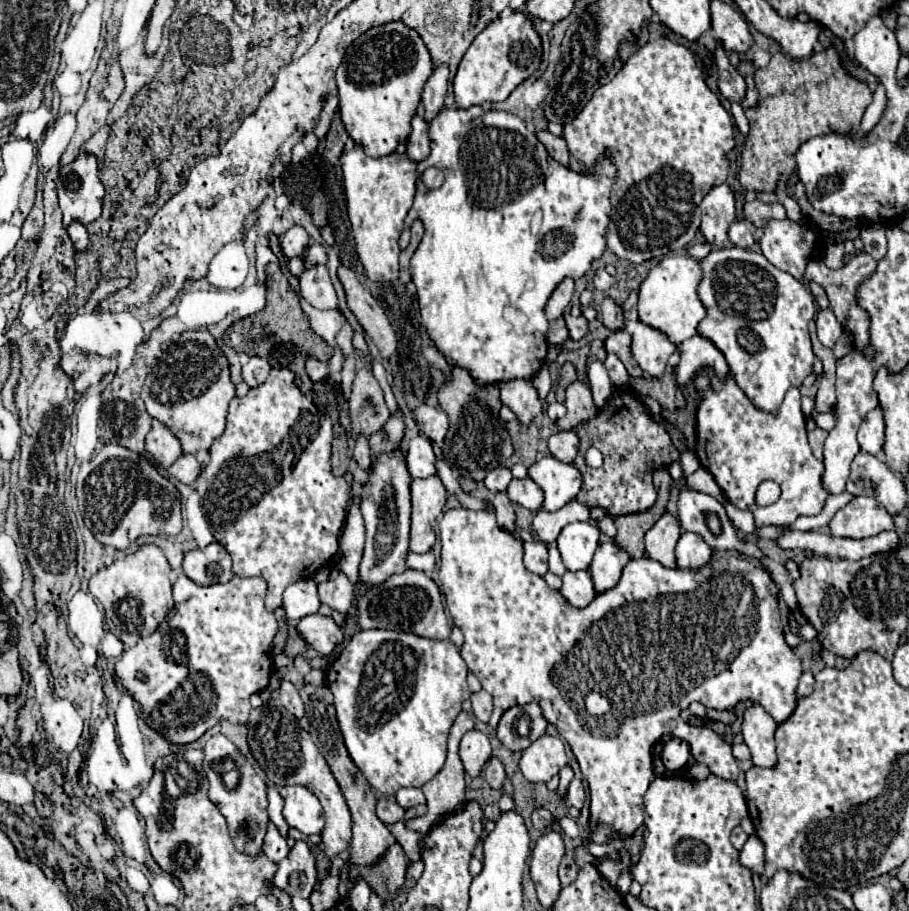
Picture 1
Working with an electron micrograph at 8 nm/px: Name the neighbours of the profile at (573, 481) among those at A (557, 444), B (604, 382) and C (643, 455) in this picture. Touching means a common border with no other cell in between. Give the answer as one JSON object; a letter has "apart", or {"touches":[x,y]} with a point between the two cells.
{"A":{"touches":[559,459]},"B":"apart","C":{"touches":[582,478]}}

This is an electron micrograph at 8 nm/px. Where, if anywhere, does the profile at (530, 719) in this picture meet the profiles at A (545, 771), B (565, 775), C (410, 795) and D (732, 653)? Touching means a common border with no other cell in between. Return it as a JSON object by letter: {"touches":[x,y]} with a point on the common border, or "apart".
{"A":{"touches":[533,741]},"B":"apart","C":"apart","D":{"touches":[522,704]}}

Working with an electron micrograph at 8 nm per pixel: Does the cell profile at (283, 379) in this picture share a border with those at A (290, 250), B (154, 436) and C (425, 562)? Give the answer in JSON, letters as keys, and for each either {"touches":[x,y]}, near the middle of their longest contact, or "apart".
{"A":"apart","B":"apart","C":"apart"}

